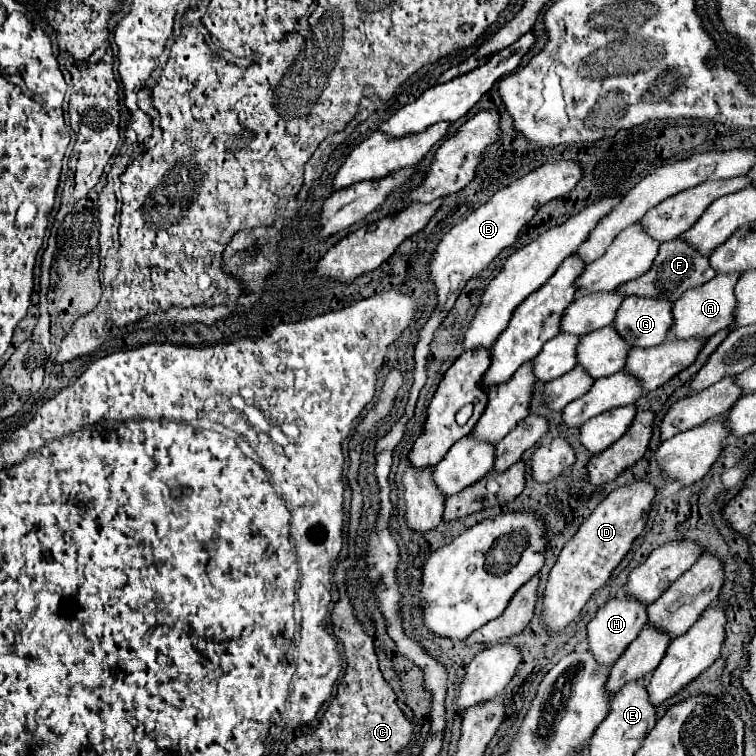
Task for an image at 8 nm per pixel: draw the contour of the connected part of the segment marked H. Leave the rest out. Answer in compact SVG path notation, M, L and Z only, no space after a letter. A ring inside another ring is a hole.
M618 593L610 597L594 615L594 619L588 623L588 649L594 653L594 657L600 663L612 665L616 659L624 653L624 649L636 639L638 631L648 621L648 605L640 603L638 599L630 599L626 593Z

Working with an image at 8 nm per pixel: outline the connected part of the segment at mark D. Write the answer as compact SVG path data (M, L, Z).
M638 477L632 483L614 489L610 495L602 499L602 503L598 503L592 515L582 523L574 539L566 543L554 569L550 571L544 591L544 613L546 613L544 621L548 629L552 631L564 629L570 621L578 617L586 601L592 597L592 593L608 581L612 571L630 551L634 539L644 533L646 519L650 509L654 507L656 493L658 493L656 485L652 485L652 481L646 477L644 479Z

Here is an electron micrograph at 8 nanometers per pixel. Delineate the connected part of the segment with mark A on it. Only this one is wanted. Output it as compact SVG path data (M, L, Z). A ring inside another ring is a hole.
M740 273L716 275L710 283L704 283L700 287L686 291L686 295L682 295L682 299L678 299L672 309L672 313L674 313L672 335L678 339L688 339L694 335L712 337L720 329L726 329L734 321L734 315L738 309L738 301L734 295L734 287L736 287L738 279L740 279Z

